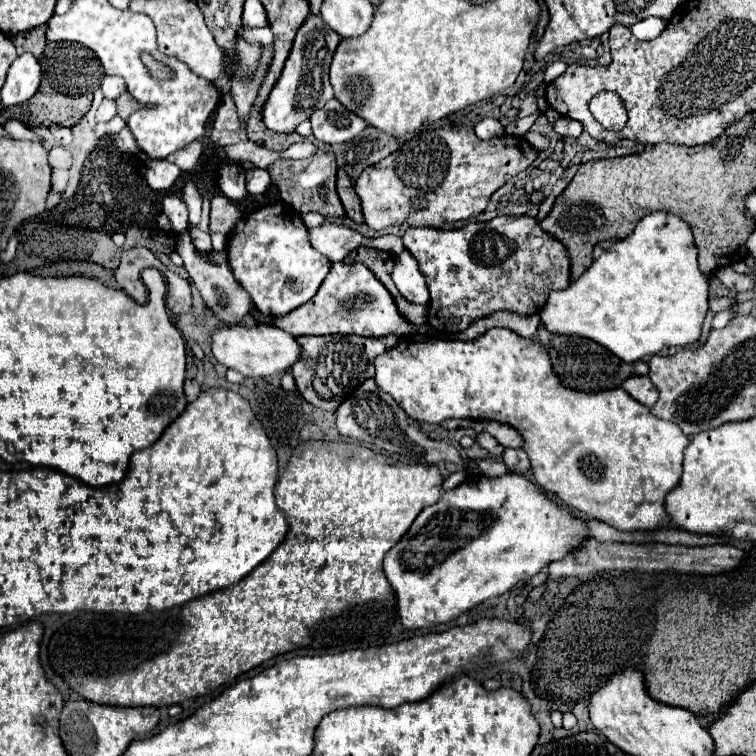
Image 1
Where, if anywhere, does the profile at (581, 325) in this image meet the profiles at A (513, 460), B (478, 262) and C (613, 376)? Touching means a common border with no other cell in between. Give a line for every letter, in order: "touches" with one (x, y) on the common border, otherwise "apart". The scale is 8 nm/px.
A: apart
B: touches (551, 293)
C: touches (590, 339)

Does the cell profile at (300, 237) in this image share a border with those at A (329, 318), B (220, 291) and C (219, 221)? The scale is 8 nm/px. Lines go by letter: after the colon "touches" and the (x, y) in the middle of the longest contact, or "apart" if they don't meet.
A: touches (309, 299)
B: touches (240, 283)
C: touches (234, 225)

